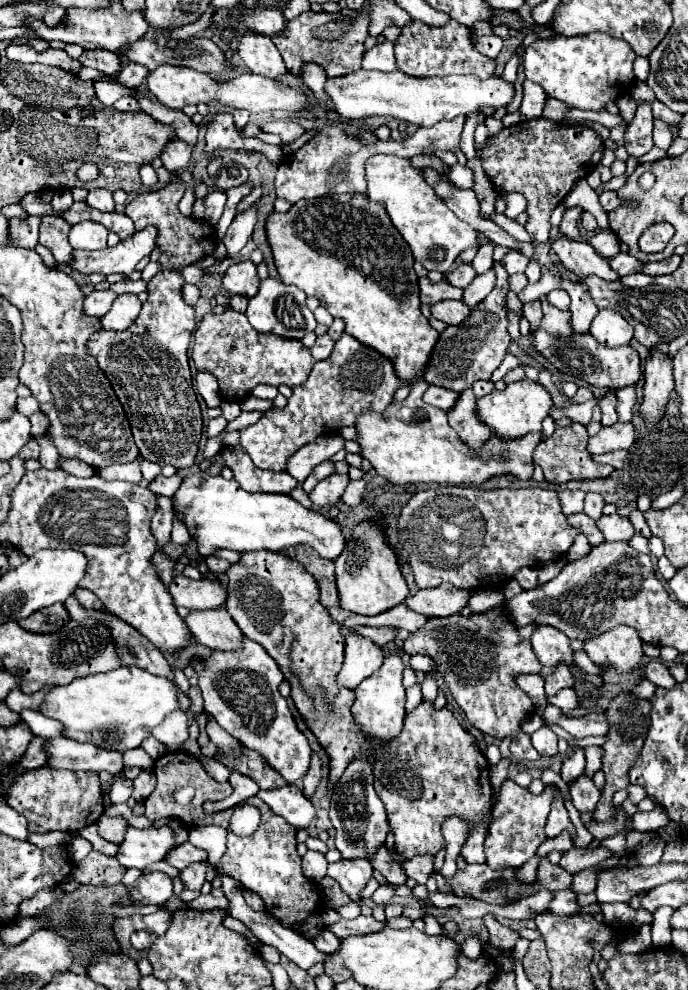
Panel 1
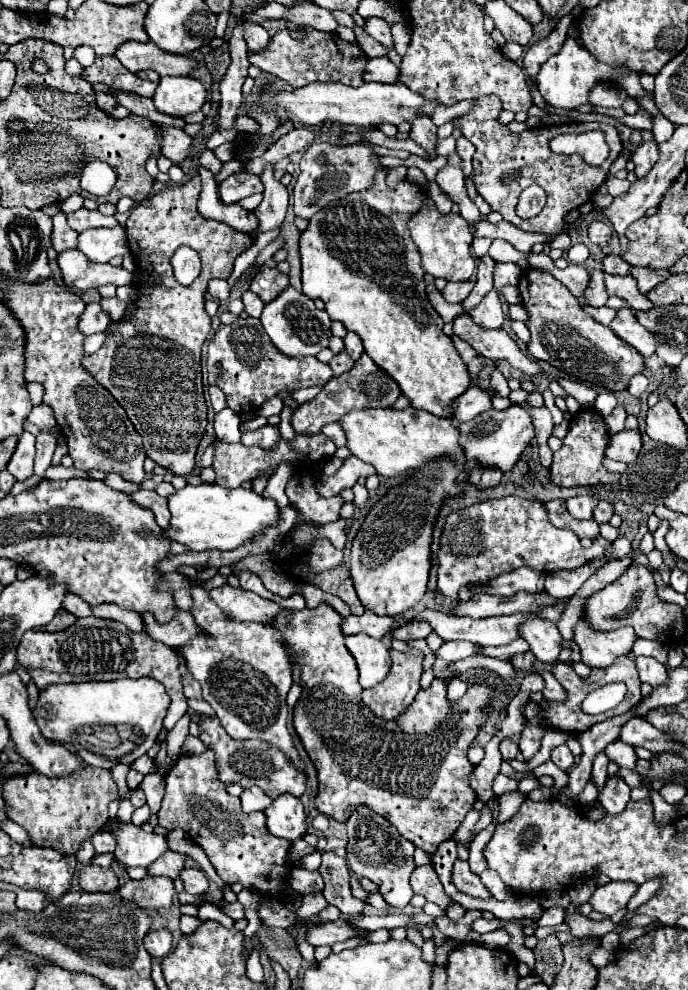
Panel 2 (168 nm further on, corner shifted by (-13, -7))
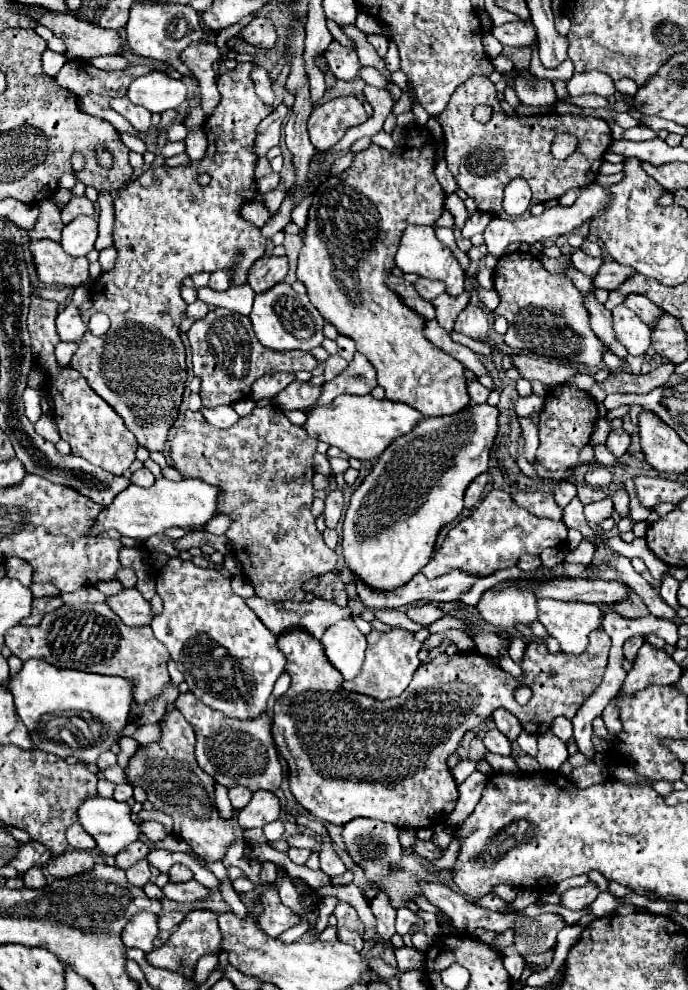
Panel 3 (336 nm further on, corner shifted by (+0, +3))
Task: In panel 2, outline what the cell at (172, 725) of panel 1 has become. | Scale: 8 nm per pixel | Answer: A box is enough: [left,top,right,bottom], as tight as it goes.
[17,617,187,729]

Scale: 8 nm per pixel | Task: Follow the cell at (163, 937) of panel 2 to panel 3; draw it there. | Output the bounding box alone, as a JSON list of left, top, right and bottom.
[122,913,158,953]

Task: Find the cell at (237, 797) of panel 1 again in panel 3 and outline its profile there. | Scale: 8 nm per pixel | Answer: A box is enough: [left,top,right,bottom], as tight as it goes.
[228,785,252,809]

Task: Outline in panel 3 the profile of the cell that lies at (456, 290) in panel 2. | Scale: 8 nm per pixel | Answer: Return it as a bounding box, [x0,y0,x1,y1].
[414,279,446,301]

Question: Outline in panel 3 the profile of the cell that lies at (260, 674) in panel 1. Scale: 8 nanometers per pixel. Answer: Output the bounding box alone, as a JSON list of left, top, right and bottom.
[153,557,286,719]

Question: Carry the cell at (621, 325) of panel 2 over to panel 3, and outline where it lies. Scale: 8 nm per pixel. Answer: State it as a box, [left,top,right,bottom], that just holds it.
[612,305,650,355]

